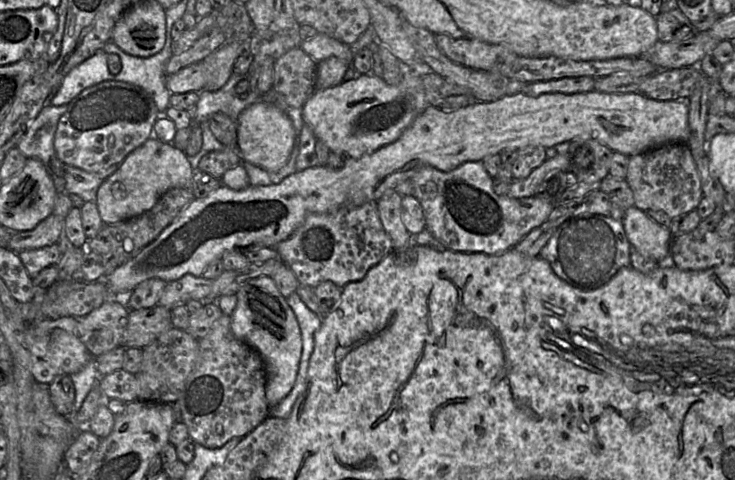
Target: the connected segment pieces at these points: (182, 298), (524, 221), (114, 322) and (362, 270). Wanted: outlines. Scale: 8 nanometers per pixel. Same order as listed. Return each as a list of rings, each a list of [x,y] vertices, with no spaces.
[[[186,274],[166,285],[158,304],[172,310],[177,305],[184,305],[191,299],[205,300],[211,294],[213,281],[202,276]]]
[[[467,161],[450,171],[441,171],[432,166],[422,166],[411,178],[413,196],[420,202],[426,230],[445,249],[498,255],[513,249],[533,229],[542,225],[550,216],[555,204],[536,196],[513,198],[498,195],[493,190],[493,178],[486,171],[483,161]]]
[[[105,302],[90,314],[77,318],[79,336],[93,357],[122,345],[130,311],[119,302]]]
[[[369,201],[335,212],[309,214],[288,238],[276,245],[275,249],[278,258],[293,271],[300,284],[314,288],[323,281],[331,281],[343,288],[349,282],[361,280],[371,267],[393,250],[393,245],[380,221],[376,202]]]

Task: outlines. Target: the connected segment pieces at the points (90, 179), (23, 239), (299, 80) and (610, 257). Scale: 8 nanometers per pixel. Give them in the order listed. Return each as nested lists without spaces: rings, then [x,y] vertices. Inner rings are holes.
[[[114,164],[99,172],[88,172],[80,168],[64,166],[64,193],[67,195],[78,195],[84,202],[96,200],[98,188],[112,175],[120,164]]]
[[[51,214],[32,230],[13,232],[8,248],[19,253],[57,243],[63,234],[64,222],[65,217]]]
[[[300,46],[288,50],[274,64],[272,88],[283,96],[289,107],[301,108],[315,91],[317,62],[314,61]]]
[[[584,213],[563,222],[539,256],[568,284],[581,289],[595,289],[608,282],[622,268],[629,267],[630,255],[631,245],[622,220]]]

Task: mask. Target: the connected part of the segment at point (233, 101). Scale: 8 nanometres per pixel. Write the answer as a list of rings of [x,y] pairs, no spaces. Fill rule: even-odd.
[[[231,74],[226,84],[217,91],[203,89],[196,103],[196,115],[193,121],[207,123],[212,114],[223,112],[237,123],[239,114],[251,104],[261,101],[261,95],[249,90],[246,99],[240,100],[235,94],[235,85],[248,78],[247,75]]]

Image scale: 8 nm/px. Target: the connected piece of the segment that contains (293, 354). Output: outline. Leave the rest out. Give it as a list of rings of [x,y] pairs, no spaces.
[[[261,276],[245,282],[236,293],[237,305],[231,318],[231,331],[240,341],[253,347],[261,355],[267,369],[266,400],[270,407],[278,405],[291,391],[302,354],[302,337],[297,318],[277,288],[273,278]]]

